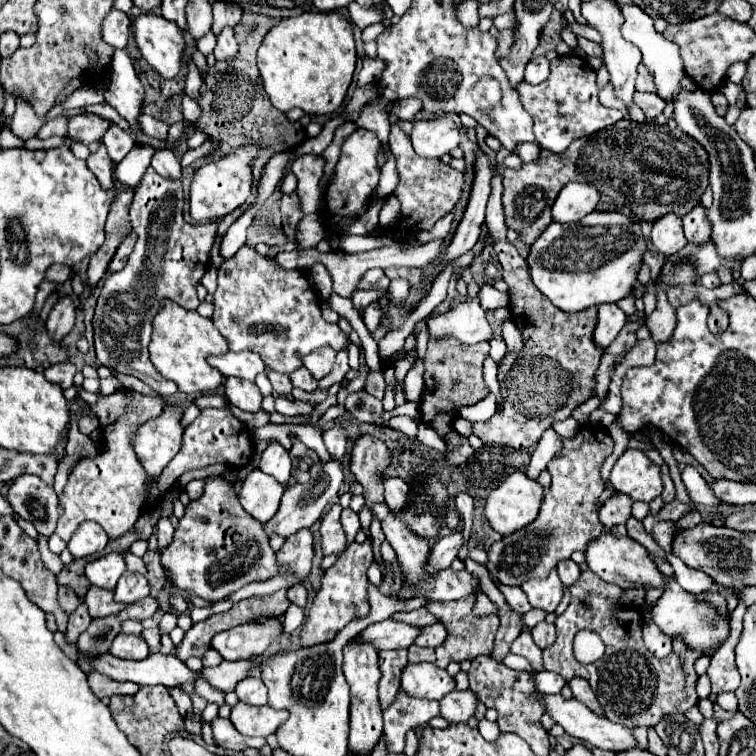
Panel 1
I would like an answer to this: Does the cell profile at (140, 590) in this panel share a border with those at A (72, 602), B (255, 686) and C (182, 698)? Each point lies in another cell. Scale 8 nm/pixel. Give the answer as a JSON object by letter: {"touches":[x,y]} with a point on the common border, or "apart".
{"A":"apart","B":"apart","C":"apart"}

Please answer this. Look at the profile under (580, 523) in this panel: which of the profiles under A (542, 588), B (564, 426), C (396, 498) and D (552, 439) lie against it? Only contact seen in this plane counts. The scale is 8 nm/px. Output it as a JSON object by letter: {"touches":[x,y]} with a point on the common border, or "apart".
{"A":{"touches":[538,578]},"B":{"touches":[574,433]},"C":"apart","D":{"touches":[554,454]}}

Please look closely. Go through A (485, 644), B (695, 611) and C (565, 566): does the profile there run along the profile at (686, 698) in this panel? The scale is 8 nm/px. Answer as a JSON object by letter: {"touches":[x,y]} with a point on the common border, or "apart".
{"A":"apart","B":{"touches":[695,649]},"C":{"touches":[577,579]}}

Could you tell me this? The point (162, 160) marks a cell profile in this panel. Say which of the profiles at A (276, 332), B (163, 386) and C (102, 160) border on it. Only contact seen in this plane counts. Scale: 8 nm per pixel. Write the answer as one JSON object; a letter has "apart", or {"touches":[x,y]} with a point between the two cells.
{"A":"apart","B":{"touches":[163,176]},"C":"apart"}

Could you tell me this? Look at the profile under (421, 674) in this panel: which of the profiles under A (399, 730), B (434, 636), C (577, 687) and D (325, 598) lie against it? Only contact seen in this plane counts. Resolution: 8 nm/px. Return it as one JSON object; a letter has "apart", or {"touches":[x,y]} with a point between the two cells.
{"A":{"touches":[418,697]},"B":"apart","C":"apart","D":"apart"}

